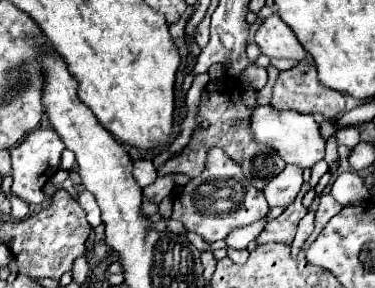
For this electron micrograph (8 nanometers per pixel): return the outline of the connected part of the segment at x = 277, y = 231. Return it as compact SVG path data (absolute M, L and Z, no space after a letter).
M311 174L311 177L309 183L303 183L297 199L277 219L273 219L265 225L265 229L257 237L259 245L263 245L263 243L287 243L287 245L291 245L295 231L297 231L297 223L307 213L307 209L303 207L302 199L309 189L317 183L317 174Z

